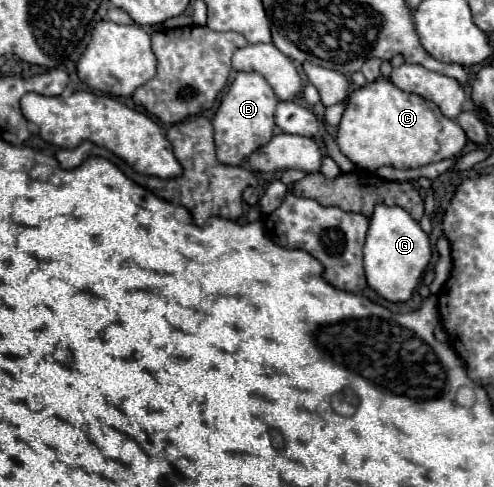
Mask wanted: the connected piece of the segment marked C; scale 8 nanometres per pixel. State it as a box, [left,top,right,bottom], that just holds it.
[336,79,466,171]

